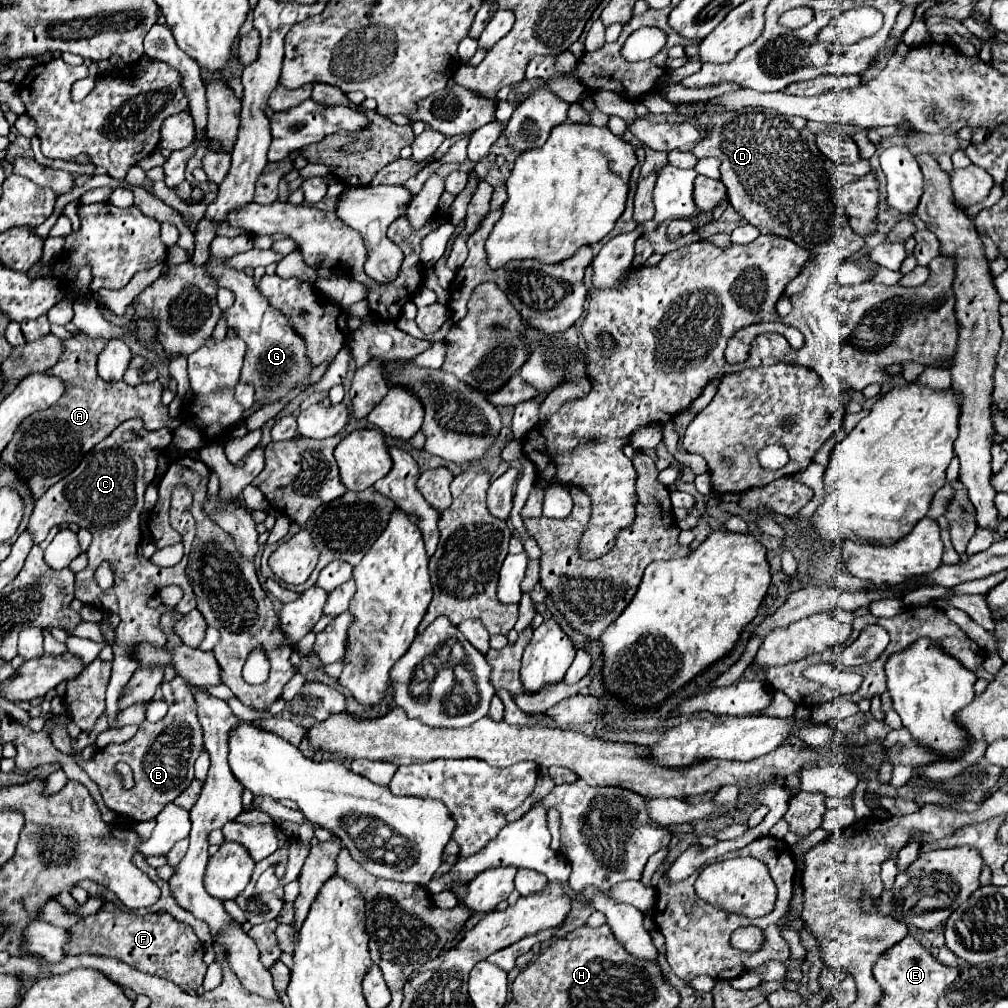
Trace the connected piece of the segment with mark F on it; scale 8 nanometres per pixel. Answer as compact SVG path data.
M105 902L99 912L87 916L81 924L71 928L71 934L73 940L69 942L69 948L65 948L65 954L111 956L141 972L167 978L185 992L195 992L203 984L207 970L207 964L203 962L205 948L195 936L193 928L185 922L179 922L171 914L137 916L111 906L111 902Z

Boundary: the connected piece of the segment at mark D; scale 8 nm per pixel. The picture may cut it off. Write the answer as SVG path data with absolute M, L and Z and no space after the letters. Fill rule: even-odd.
M681 102L677 106L679 114L685 114L689 118L695 118L701 126L705 126L707 136L693 148L693 154L697 158L713 156L719 158L721 162L721 182L727 186L727 196L733 208L753 226L759 228L761 234L777 234L785 236L803 248L811 250L811 258L805 264L803 272L793 279L785 288L785 292L797 292L790 300L793 308L798 309L798 324L794 326L803 334L803 326L809 326L809 336L805 336L805 342L813 346L810 350L812 355L822 355L822 359L827 362L828 346L817 346L815 338L825 336L819 334L819 328L827 328L829 322L837 322L835 316L841 310L843 304L843 286L857 286L857 284L839 284L837 282L837 270L839 264L847 262L845 258L855 256L861 246L863 238L851 228L849 218L845 216L841 220L841 208L833 200L839 184L833 180L829 174L829 168L833 168L831 160L827 160L819 148L815 146L815 134L807 130L805 120L801 116L785 116L775 110L763 110L763 108L747 108L747 110L733 110L733 112L719 112L719 110L697 110L699 106L695 102Z

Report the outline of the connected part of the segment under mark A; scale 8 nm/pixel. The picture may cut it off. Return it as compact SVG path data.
M83 332L75 334L71 340L65 340L63 356L49 370L49 374L55 374L65 382L65 394L49 410L29 416L21 428L17 428L13 440L1 454L1 460L11 464L29 482L35 500L45 494L45 490L51 488L57 480L77 468L81 456L85 456L95 444L99 444L125 420L139 418L147 430L173 430L179 424L179 418L171 418L167 406L161 404L161 382L155 380L139 386L129 386L125 382L105 382L99 378L96 361L105 346L107 340L95 340Z

